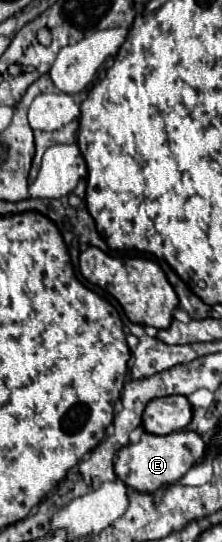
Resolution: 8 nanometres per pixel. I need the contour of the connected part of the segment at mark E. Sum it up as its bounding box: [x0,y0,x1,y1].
[114,430,206,494]

